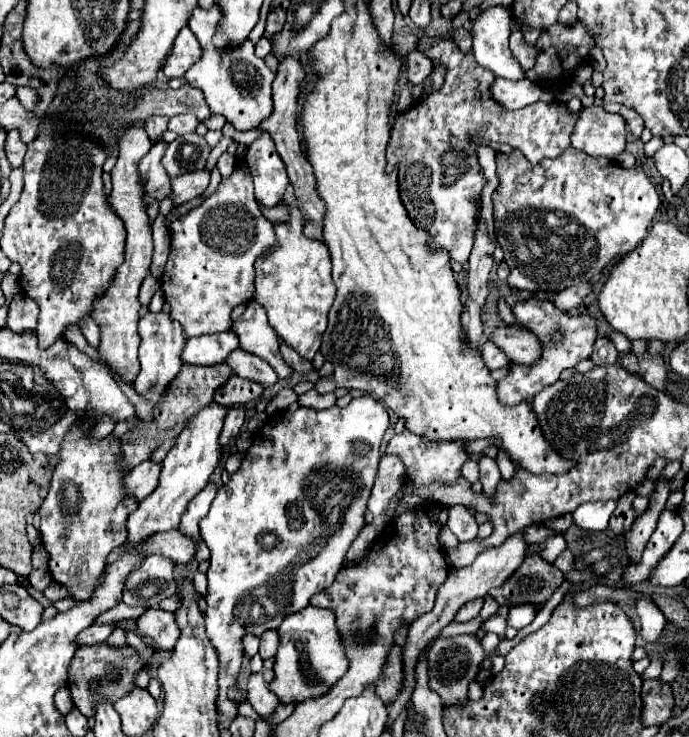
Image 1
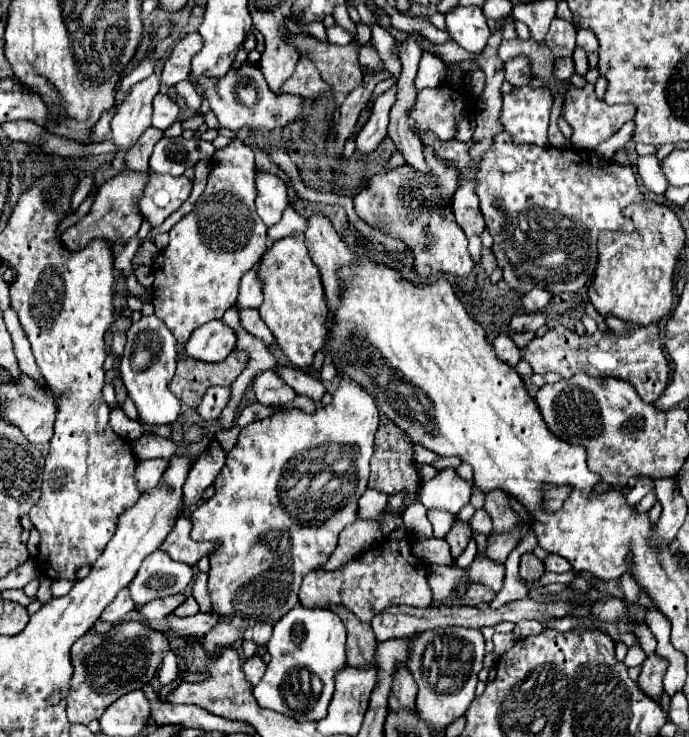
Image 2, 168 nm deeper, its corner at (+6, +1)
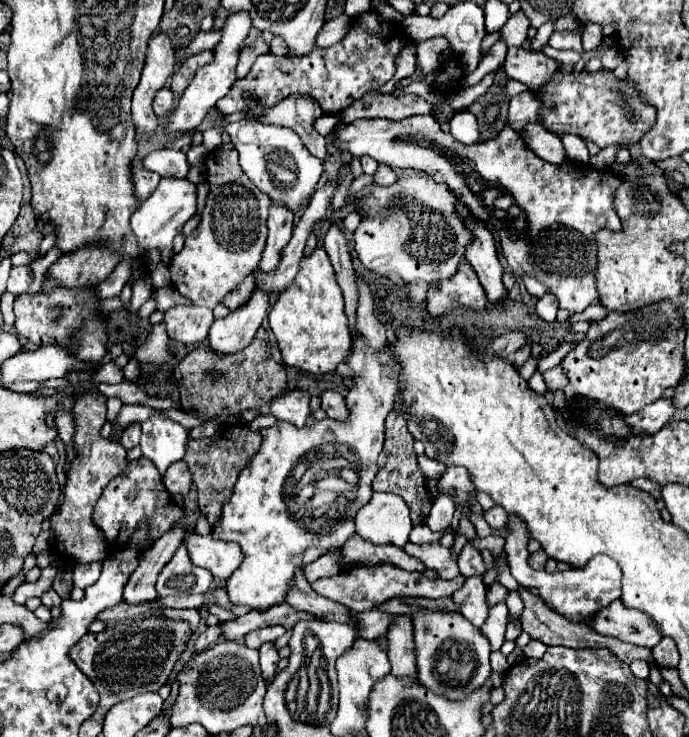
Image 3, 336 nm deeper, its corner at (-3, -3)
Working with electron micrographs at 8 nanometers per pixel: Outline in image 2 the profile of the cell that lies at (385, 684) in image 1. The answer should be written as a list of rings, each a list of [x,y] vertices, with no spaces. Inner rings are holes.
[[[329,609],[337,613],[345,627],[347,627],[347,665],[363,667],[375,661],[375,635],[371,631],[369,623],[359,621],[353,613],[347,613],[347,609]]]

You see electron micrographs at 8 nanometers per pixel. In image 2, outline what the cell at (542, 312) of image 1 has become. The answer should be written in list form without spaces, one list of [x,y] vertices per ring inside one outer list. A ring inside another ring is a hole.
[[[533,287],[529,293],[523,295],[523,311],[525,313],[535,313],[550,302],[552,294],[540,287]]]

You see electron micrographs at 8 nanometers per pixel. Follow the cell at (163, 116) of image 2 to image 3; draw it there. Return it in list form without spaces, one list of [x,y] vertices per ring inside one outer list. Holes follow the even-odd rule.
[[[160,89],[160,93],[154,97],[154,113],[158,117],[168,117],[174,111],[174,93],[170,89]]]

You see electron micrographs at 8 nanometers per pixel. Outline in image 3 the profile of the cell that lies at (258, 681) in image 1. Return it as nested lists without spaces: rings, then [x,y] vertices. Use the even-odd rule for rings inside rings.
[[[264,643],[260,647],[260,667],[262,667],[262,677],[268,681],[276,675],[278,671],[278,651],[274,649],[272,643]]]

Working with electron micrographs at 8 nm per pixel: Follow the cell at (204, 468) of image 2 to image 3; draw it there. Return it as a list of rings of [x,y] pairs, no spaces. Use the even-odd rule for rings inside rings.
[[[186,515],[170,531],[166,531],[160,539],[156,539],[156,543],[140,559],[138,569],[132,573],[128,585],[124,587],[124,601],[128,605],[138,605],[158,597],[154,589],[156,577],[160,569],[176,553],[176,549],[182,545],[184,535],[186,535]]]

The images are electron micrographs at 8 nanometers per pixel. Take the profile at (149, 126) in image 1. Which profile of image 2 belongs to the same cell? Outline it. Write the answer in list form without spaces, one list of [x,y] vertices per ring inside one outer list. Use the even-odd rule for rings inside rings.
[[[149,127],[143,137],[129,149],[127,153],[127,165],[125,171],[137,171],[137,173],[147,173],[149,171],[149,155],[153,151],[153,145],[163,137],[163,131]]]

